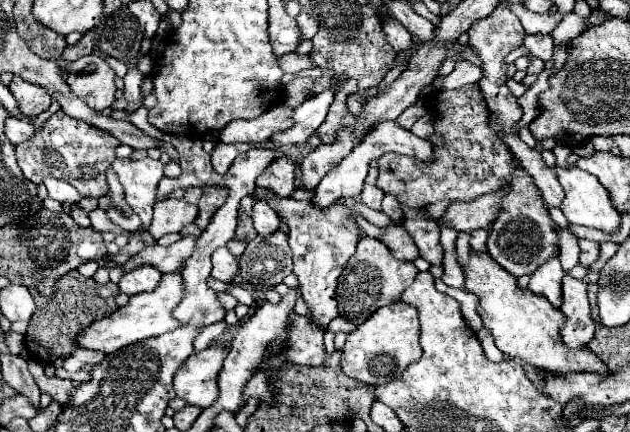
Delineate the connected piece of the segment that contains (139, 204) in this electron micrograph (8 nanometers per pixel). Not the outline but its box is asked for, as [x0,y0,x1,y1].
[113,159,163,227]

